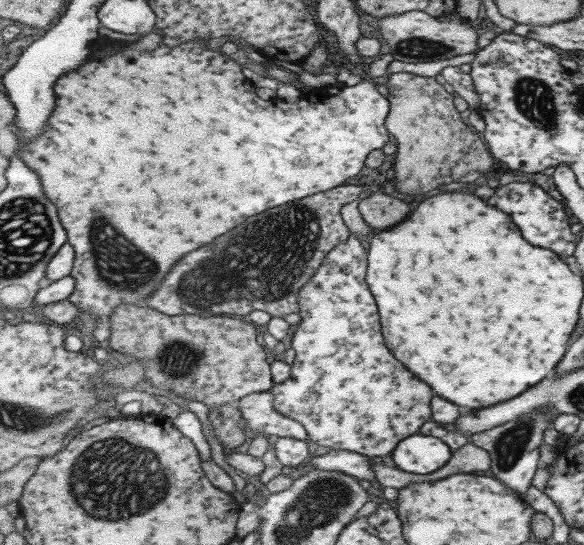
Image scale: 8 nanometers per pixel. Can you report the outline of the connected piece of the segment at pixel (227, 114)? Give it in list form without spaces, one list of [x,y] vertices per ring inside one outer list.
[[[207,39],[188,40],[177,47],[171,47],[164,40],[159,51],[143,53],[143,51],[121,51],[109,59],[89,61],[85,67],[65,75],[61,83],[57,83],[57,111],[53,113],[53,119],[49,119],[49,127],[41,141],[29,145],[21,153],[21,159],[31,167],[33,171],[41,175],[45,193],[53,203],[57,203],[61,211],[61,219],[65,223],[65,229],[69,231],[68,243],[73,245],[76,251],[76,260],[72,269],[72,276],[76,281],[75,291],[69,297],[81,311],[90,311],[98,319],[96,328],[93,329],[93,337],[96,341],[107,341],[112,337],[113,328],[111,318],[115,310],[123,303],[142,305],[146,299],[161,287],[165,277],[171,273],[171,269],[178,265],[179,259],[183,259],[193,249],[199,249],[203,245],[213,243],[217,237],[229,233],[237,225],[241,225],[245,219],[263,213],[271,207],[279,207],[297,201],[317,193],[323,193],[349,183],[352,177],[359,175],[366,166],[369,155],[376,149],[384,149],[391,141],[386,120],[392,110],[388,96],[383,97],[377,89],[375,78],[386,76],[388,65],[393,61],[391,54],[386,53],[369,64],[368,74],[359,83],[353,86],[339,86],[337,95],[319,97],[315,103],[305,98],[298,97],[293,103],[285,101],[263,101],[257,95],[257,87],[243,75],[243,66],[228,59],[227,55],[219,49],[210,49]]]

